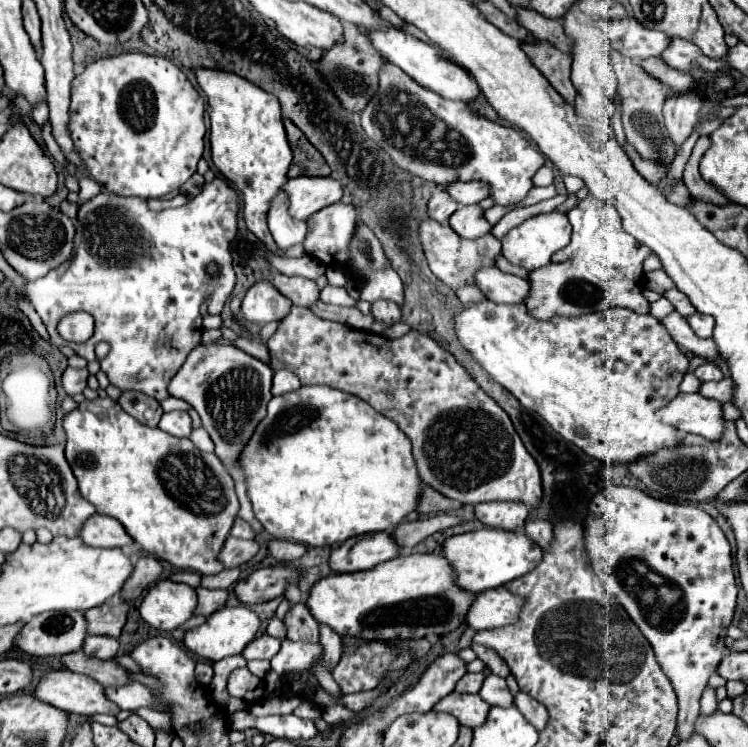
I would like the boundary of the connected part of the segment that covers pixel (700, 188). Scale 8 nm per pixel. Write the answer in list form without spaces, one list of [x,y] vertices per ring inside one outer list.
[[[701,136],[695,144],[695,150],[685,166],[685,172],[683,172],[683,180],[691,192],[691,196],[695,200],[701,200],[701,202],[709,202],[709,204],[717,204],[717,206],[727,206],[731,204],[731,200],[727,196],[723,196],[721,192],[715,192],[709,184],[703,182],[703,178],[699,176],[699,160],[701,156],[705,154],[705,150],[709,148],[709,138],[707,136]]]

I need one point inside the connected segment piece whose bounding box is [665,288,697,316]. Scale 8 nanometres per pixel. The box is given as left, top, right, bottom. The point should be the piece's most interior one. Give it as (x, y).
(680, 303)

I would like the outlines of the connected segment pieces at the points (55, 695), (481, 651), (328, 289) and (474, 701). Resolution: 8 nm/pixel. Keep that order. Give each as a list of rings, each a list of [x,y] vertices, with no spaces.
[[[49,670],[39,680],[35,696],[65,712],[93,716],[111,714],[115,704],[105,696],[105,688],[85,676],[67,670]]]
[[[471,644],[471,648],[475,650],[477,658],[481,658],[481,660],[487,664],[487,668],[493,670],[493,674],[505,676],[505,678],[511,674],[509,668],[507,668],[507,664],[505,664],[505,660],[503,660],[499,654],[495,654],[491,648],[487,648],[487,646],[483,646],[483,644]]]
[[[327,286],[320,292],[320,300],[327,304],[337,304],[337,306],[355,306],[355,300],[347,294],[347,290],[341,286]]]
[[[451,692],[443,700],[439,700],[433,710],[453,714],[459,720],[459,724],[475,728],[475,726],[481,726],[485,722],[489,708],[491,706],[479,694]]]

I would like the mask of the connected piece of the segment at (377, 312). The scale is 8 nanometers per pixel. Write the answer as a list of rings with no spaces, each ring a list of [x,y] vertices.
[[[375,300],[371,304],[371,314],[385,324],[395,324],[401,318],[401,308],[391,300]]]

